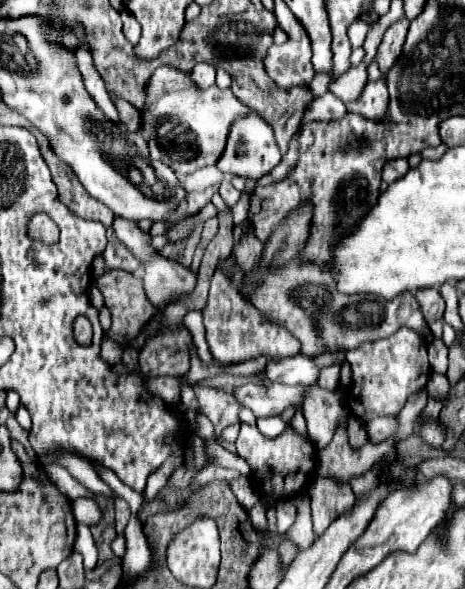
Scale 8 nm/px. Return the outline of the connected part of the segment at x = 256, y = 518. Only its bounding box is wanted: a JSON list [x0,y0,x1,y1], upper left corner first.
[248,502,266,532]

